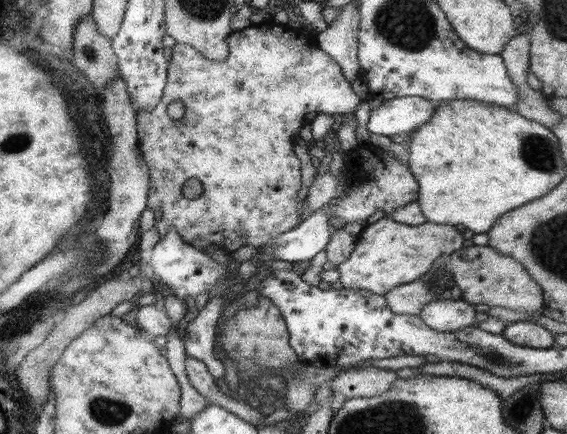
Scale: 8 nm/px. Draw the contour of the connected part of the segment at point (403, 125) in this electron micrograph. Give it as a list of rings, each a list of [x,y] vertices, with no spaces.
[[[421,96],[386,100],[371,111],[367,129],[380,136],[409,136],[434,116],[438,105]]]

